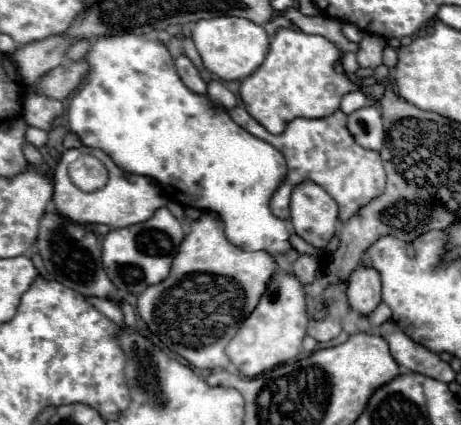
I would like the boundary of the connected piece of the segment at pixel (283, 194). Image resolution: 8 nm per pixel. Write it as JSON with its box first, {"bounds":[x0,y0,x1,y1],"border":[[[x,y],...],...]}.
{"bounds":[228,105,386,221],"border":[[[240,105],[230,109],[228,113],[234,119],[234,123],[238,123],[250,135],[274,145],[288,163],[288,175],[270,199],[270,209],[276,217],[288,219],[290,191],[304,179],[316,181],[320,187],[324,187],[330,193],[330,197],[338,203],[338,209],[342,211],[342,221],[348,221],[360,207],[368,205],[372,199],[382,195],[386,187],[386,173],[382,167],[382,157],[378,151],[366,151],[364,147],[358,147],[354,139],[350,139],[350,133],[346,131],[348,117],[342,111],[334,111],[330,117],[324,117],[324,119],[294,119],[292,123],[288,123],[286,131],[280,135],[268,133]]]}

